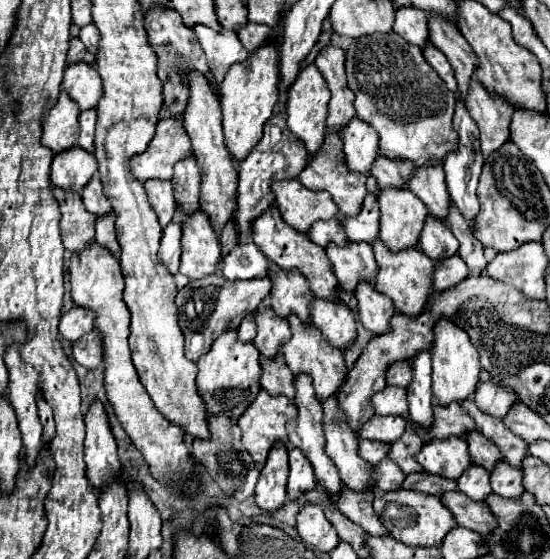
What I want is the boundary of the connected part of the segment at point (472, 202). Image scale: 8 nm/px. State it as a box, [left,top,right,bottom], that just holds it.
[444,103,484,227]

